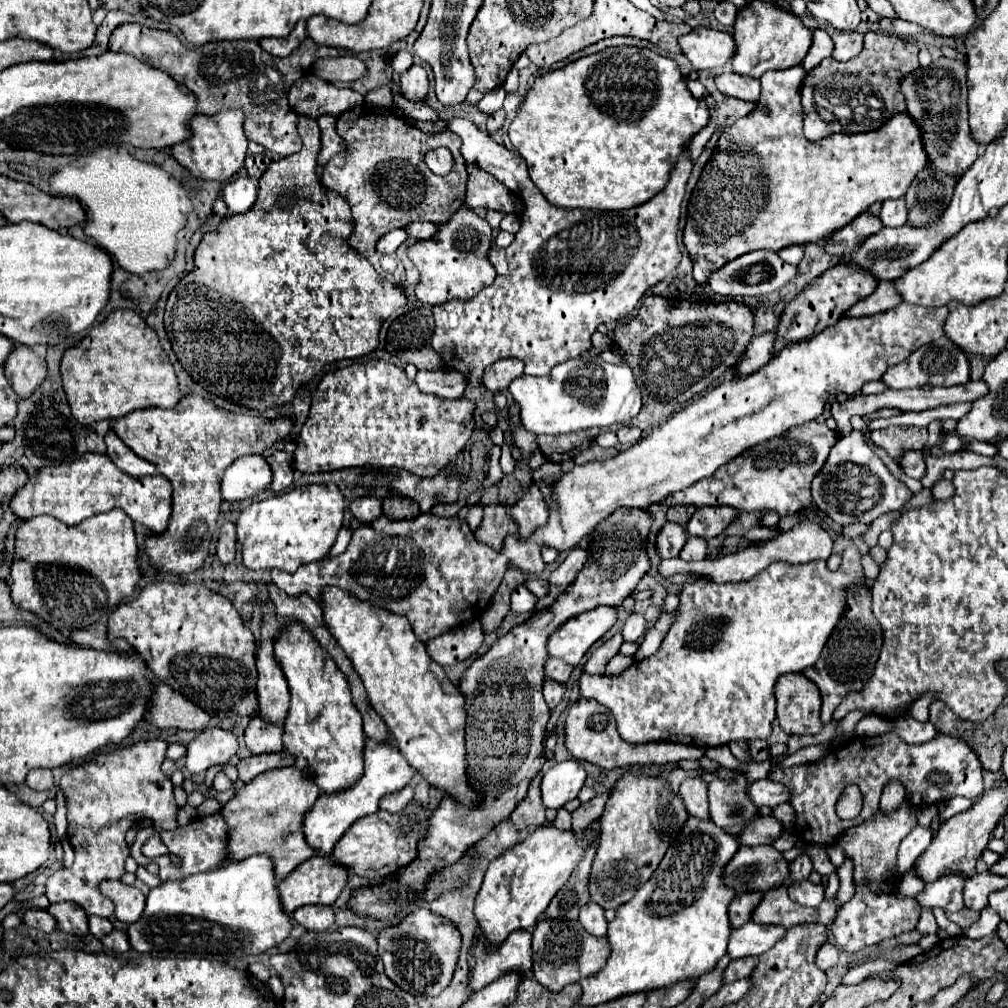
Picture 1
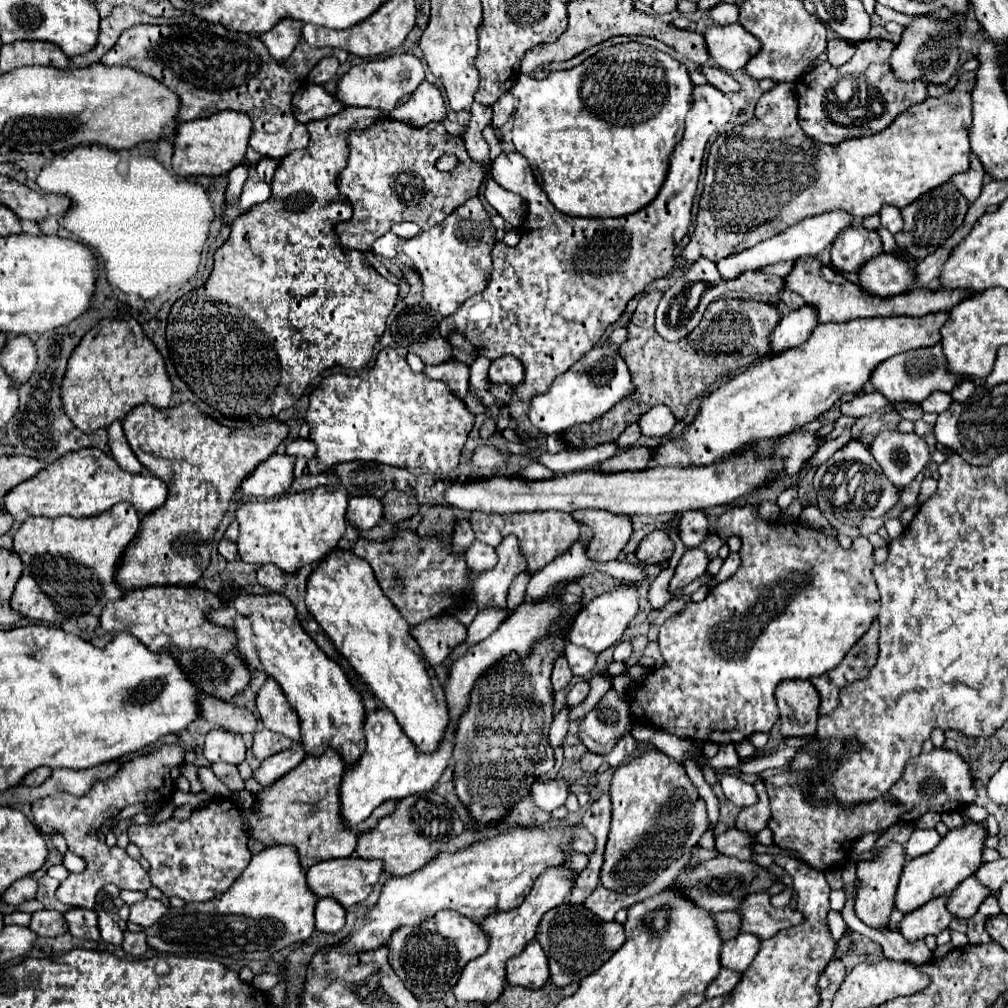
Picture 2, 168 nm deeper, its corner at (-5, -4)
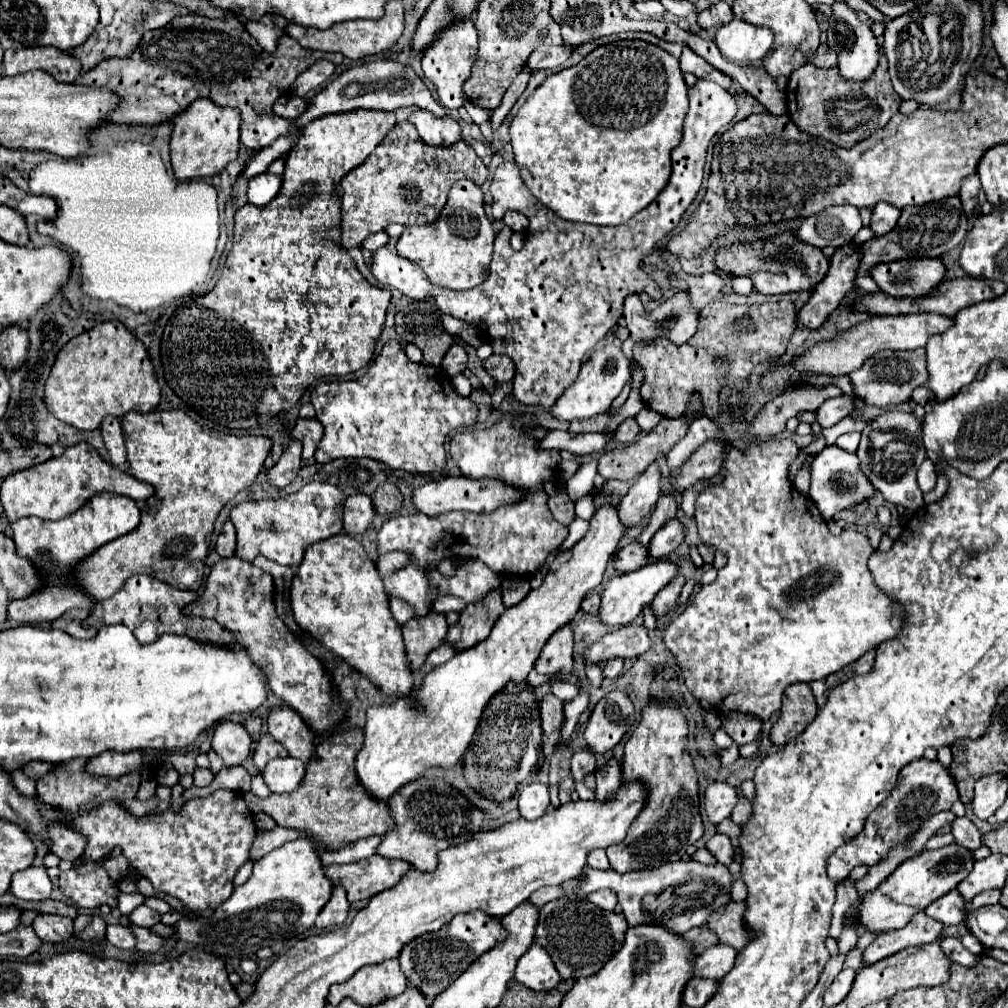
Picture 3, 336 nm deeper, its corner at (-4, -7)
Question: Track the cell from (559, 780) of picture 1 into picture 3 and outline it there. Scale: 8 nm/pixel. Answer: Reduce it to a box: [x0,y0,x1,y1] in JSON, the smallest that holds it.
[518,783,548,821]

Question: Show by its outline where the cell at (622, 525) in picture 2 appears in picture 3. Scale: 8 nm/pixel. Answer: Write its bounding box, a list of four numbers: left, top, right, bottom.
[618,461,662,527]

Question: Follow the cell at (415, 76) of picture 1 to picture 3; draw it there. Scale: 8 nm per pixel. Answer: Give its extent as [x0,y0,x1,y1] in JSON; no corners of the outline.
[408,109,462,147]

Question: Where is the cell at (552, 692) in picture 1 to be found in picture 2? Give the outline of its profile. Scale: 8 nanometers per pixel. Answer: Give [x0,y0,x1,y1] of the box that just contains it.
[551,656,571,692]

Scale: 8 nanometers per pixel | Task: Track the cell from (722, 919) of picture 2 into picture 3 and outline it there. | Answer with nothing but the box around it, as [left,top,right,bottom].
[682,925,718,953]

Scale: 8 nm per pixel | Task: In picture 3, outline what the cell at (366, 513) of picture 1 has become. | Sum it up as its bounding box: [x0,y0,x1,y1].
[344,493,374,537]

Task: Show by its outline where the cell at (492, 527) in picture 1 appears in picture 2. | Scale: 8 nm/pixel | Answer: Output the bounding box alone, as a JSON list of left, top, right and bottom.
[473,538,527,610]

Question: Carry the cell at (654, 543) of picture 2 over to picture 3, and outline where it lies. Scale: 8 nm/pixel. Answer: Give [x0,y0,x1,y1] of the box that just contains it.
[612,543,648,573]

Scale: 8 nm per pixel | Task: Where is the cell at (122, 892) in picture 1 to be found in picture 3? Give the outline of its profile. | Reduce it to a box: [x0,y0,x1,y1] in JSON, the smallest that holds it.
[130,905,160,927]

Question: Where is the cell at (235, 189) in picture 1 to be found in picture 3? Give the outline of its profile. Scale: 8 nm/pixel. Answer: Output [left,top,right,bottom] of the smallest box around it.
[248,173,282,207]

